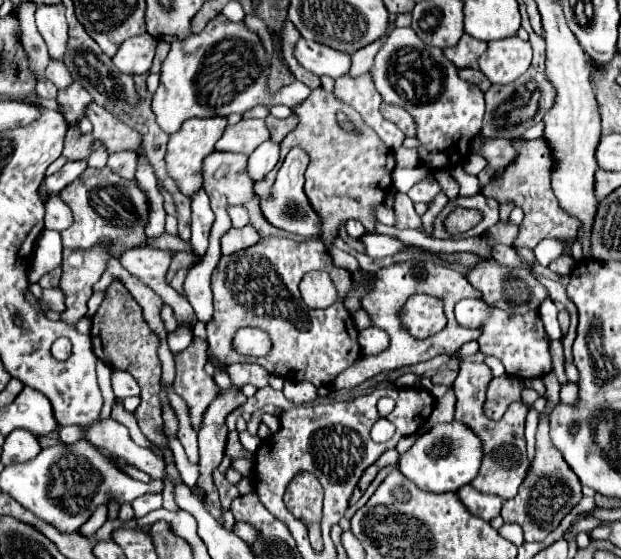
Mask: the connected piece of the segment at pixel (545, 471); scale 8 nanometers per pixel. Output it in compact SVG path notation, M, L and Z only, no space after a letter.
M542 416L538 424L538 432L536 432L536 458L518 494L512 500L504 502L502 518L504 522L514 522L522 526L524 540L528 542L544 540L560 524L560 520L578 504L580 498L582 498L580 480L576 478L576 474L572 474L570 466L564 462L560 452L552 446L548 436L548 416Z

